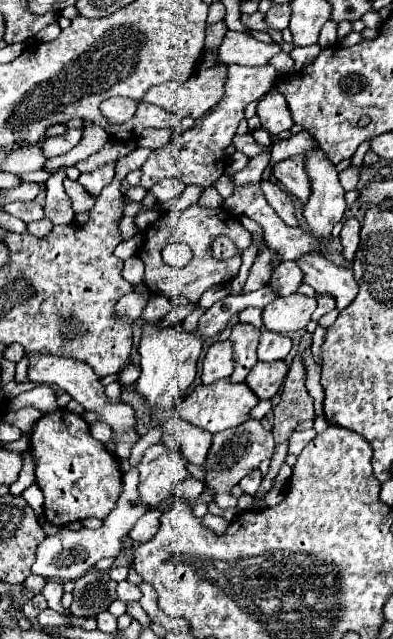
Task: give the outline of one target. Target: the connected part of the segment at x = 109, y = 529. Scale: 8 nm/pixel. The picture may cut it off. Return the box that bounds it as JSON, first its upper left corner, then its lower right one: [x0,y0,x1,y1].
[31,424,162,581]

